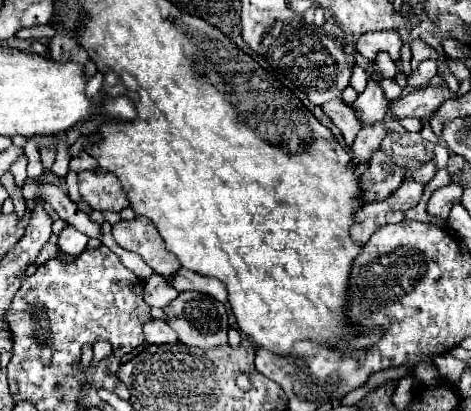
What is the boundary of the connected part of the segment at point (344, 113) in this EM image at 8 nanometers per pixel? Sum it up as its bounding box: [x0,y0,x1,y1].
[322,99,360,147]

